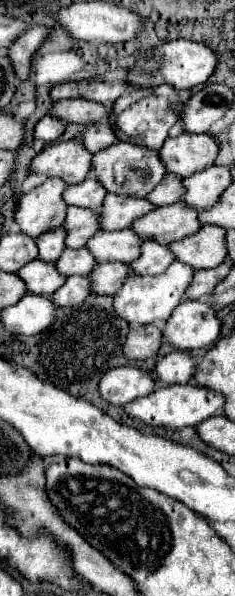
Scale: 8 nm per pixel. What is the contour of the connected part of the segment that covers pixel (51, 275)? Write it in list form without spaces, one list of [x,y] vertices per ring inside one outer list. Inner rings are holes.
[[[38,259],[18,269],[16,275],[26,283],[28,293],[38,293],[42,297],[50,297],[66,281],[66,277],[60,275],[52,263],[44,263]]]

